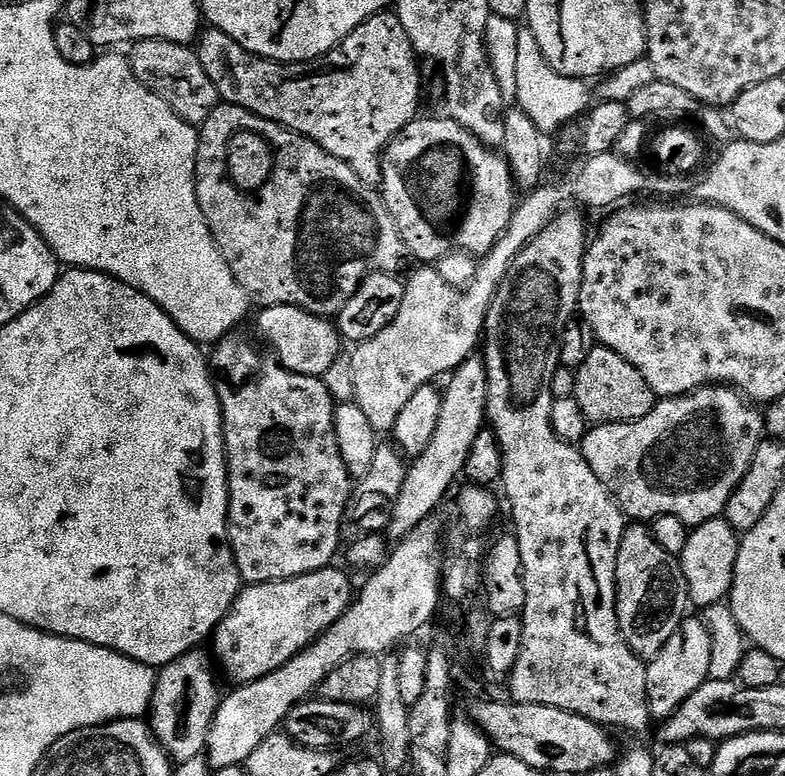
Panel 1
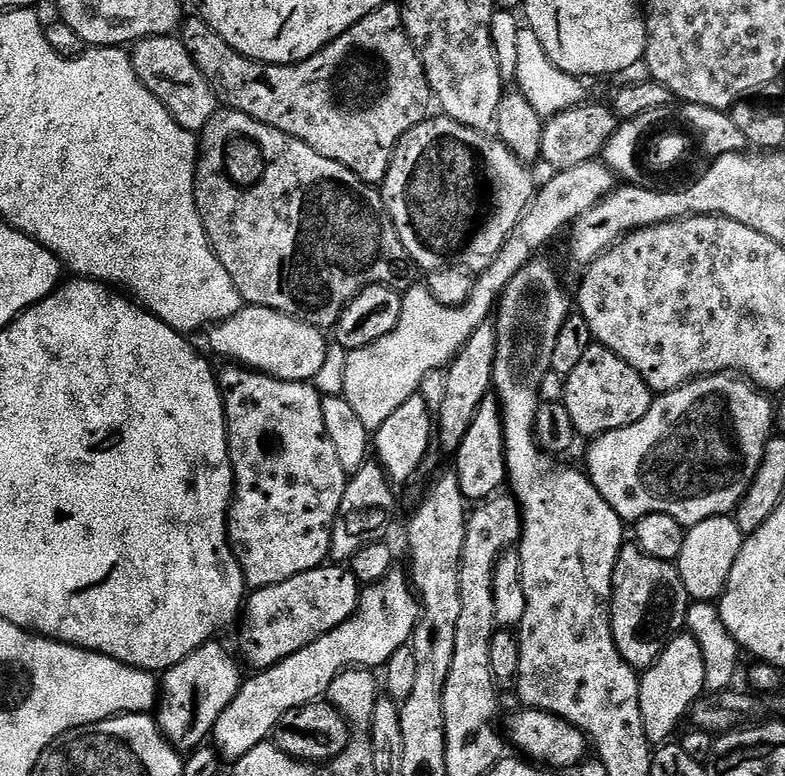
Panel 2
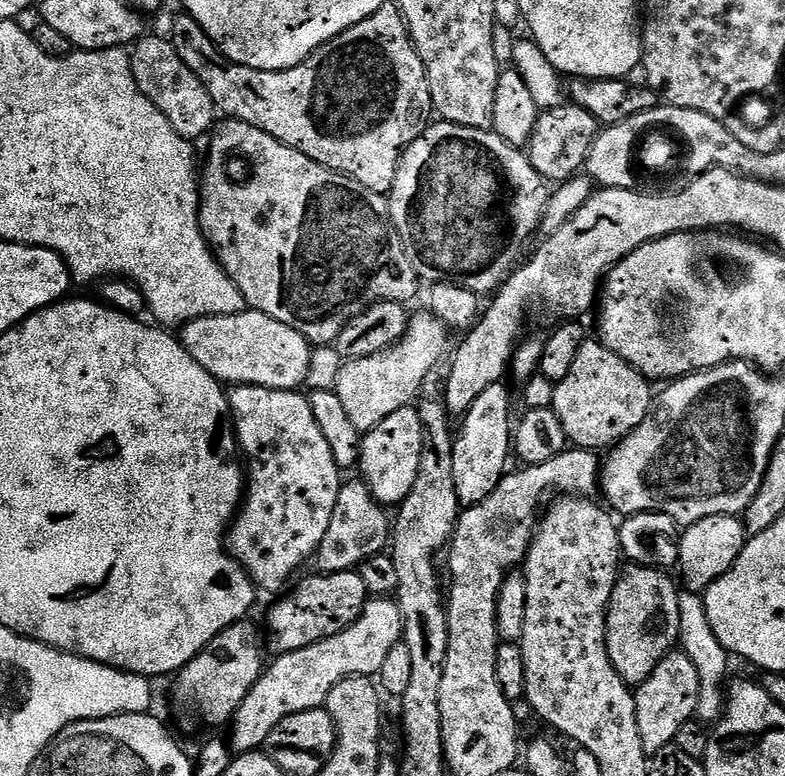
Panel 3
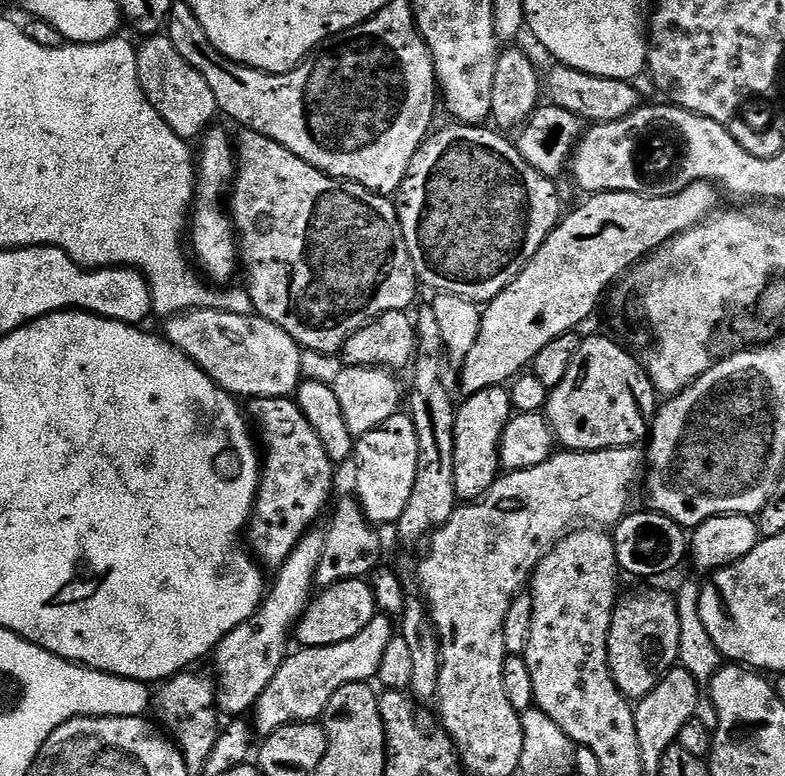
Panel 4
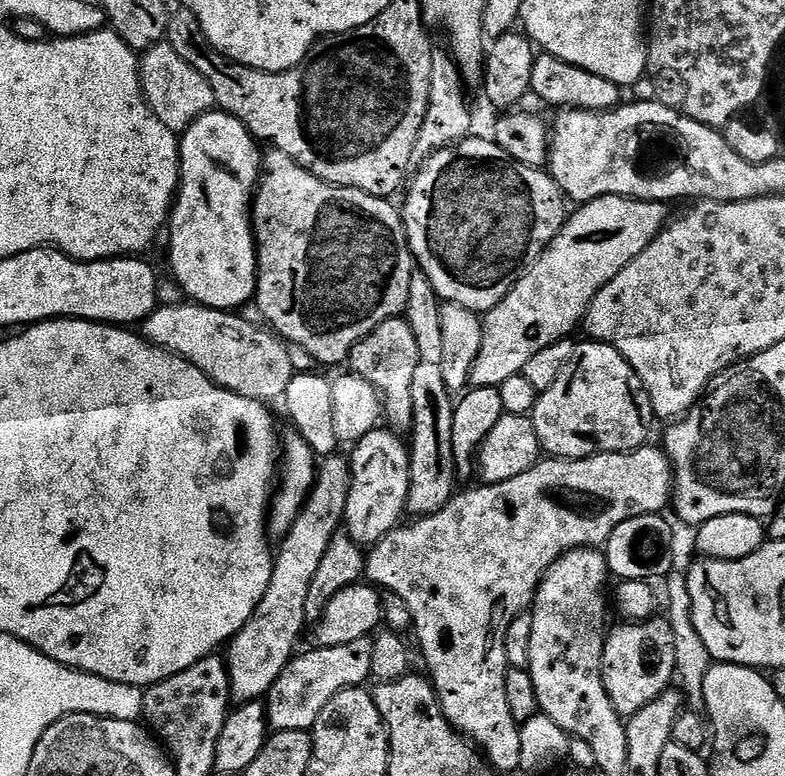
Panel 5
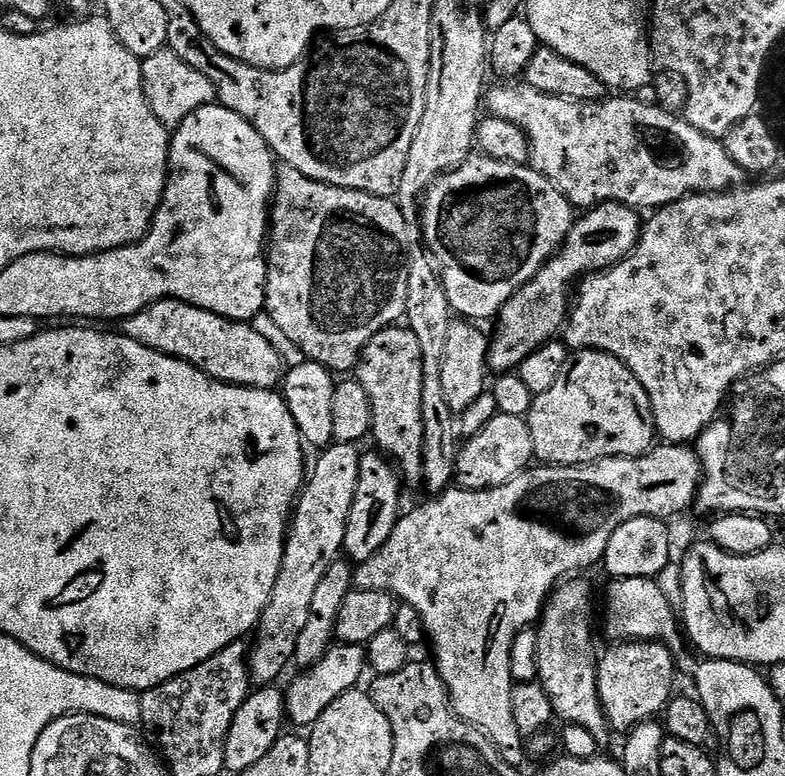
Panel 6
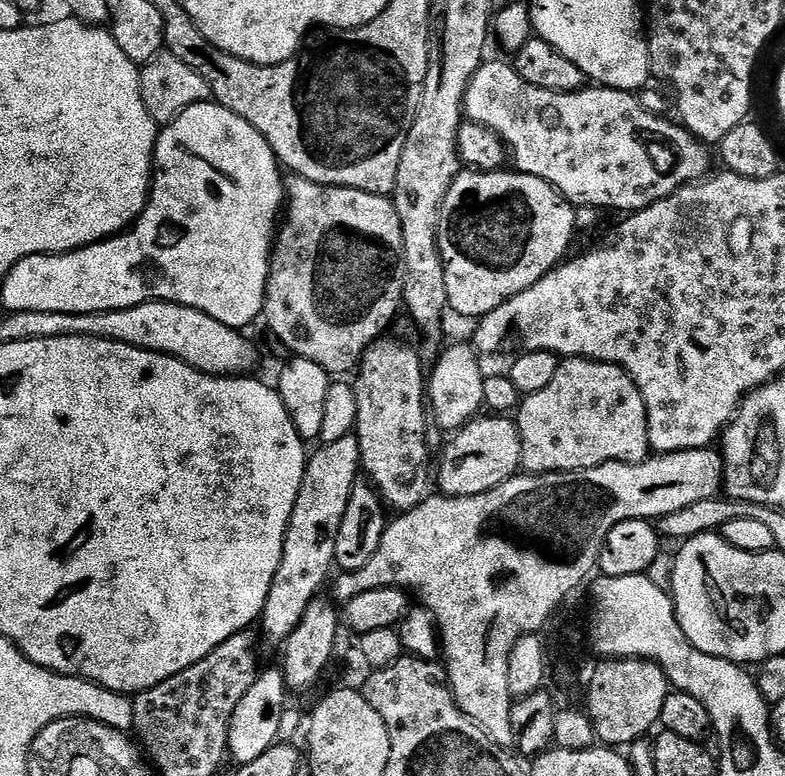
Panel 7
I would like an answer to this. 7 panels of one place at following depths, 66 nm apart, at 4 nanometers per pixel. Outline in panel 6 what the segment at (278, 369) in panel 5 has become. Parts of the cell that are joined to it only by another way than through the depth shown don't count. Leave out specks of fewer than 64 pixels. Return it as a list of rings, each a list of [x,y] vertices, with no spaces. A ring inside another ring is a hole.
[[[170,299],[154,302],[118,324],[123,335],[137,340],[142,346],[185,360],[223,384],[275,389],[285,375],[286,364],[280,361],[279,350],[258,329],[252,327],[256,326],[227,320],[210,310]]]

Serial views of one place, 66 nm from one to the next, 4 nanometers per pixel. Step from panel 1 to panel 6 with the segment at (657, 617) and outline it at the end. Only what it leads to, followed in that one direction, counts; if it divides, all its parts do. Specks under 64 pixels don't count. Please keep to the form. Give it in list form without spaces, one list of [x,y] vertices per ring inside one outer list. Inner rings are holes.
[[[630,640],[616,642],[596,665],[596,686],[604,717],[613,733],[627,734],[640,724],[659,717],[674,695],[672,689],[673,651],[663,642]]]

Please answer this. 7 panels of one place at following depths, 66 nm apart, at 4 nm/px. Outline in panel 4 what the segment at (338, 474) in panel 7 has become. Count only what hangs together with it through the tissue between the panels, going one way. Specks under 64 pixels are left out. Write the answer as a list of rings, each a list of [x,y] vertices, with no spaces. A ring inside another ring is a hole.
[[[313,530],[306,533],[298,543],[292,548],[292,553],[286,562],[275,573],[276,581],[271,581],[270,591],[261,600],[259,608],[256,610],[254,619],[226,634],[222,642],[218,642],[214,649],[216,656],[216,672],[218,677],[219,692],[218,704],[228,718],[240,718],[245,714],[251,713],[256,707],[258,698],[262,696],[262,690],[270,686],[274,674],[278,674],[280,667],[284,665],[286,657],[289,655],[288,636],[290,640],[290,629],[300,619],[304,609],[307,607],[310,597],[314,592],[314,581],[318,570],[318,558],[322,558],[322,546],[324,545],[323,531]]]

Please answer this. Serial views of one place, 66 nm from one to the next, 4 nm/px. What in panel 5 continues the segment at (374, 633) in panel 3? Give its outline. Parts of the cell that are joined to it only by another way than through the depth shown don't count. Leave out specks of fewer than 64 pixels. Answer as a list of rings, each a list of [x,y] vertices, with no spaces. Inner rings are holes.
[[[372,640],[346,642],[346,646],[313,647],[313,652],[301,651],[282,670],[278,682],[274,682],[266,697],[268,727],[272,732],[298,730],[308,732],[318,722],[318,714],[326,710],[326,702],[347,688],[355,688],[371,677],[370,658]]]

